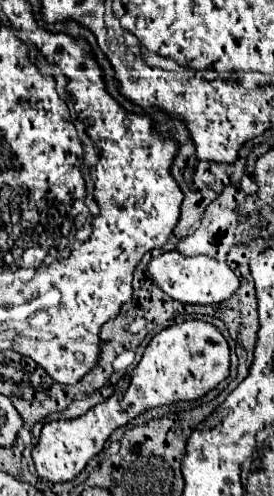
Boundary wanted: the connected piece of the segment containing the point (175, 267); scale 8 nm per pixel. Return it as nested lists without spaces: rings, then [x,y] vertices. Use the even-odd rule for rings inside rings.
[[[175,249],[151,259],[147,263],[147,273],[153,279],[153,283],[159,285],[169,297],[183,303],[197,303],[197,305],[221,303],[221,301],[227,301],[239,287],[239,279],[227,267],[227,263],[217,261],[213,257],[205,257],[205,255],[185,257]]]

